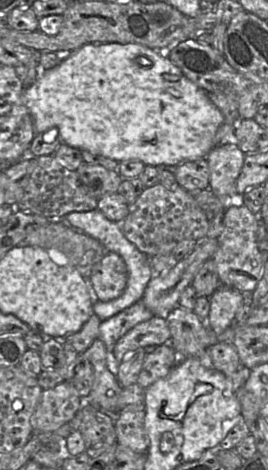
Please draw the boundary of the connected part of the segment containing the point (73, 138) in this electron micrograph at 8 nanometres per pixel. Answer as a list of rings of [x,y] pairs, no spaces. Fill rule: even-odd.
[[[88,43],[73,51],[68,57],[62,59],[54,68],[41,73],[37,81],[24,90],[24,104],[27,106],[35,134],[41,134],[51,128],[57,128],[61,142],[79,150],[87,150],[95,154],[101,154],[118,162],[123,160],[139,160],[145,165],[166,165],[177,167],[187,161],[196,161],[206,158],[209,152],[216,147],[215,136],[224,123],[224,116],[218,107],[209,98],[209,93],[201,89],[176,67],[164,52],[159,52],[145,45],[135,43]],[[145,56],[150,61],[149,65],[138,65],[136,58]]]

